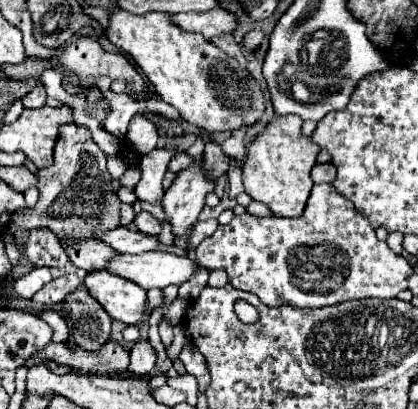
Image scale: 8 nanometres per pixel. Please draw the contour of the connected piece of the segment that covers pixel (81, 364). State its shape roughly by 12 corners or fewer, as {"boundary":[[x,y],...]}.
{"boundary":[[50,341],[26,367],[54,361],[90,375],[120,375],[128,351],[108,341],[84,351]]}

